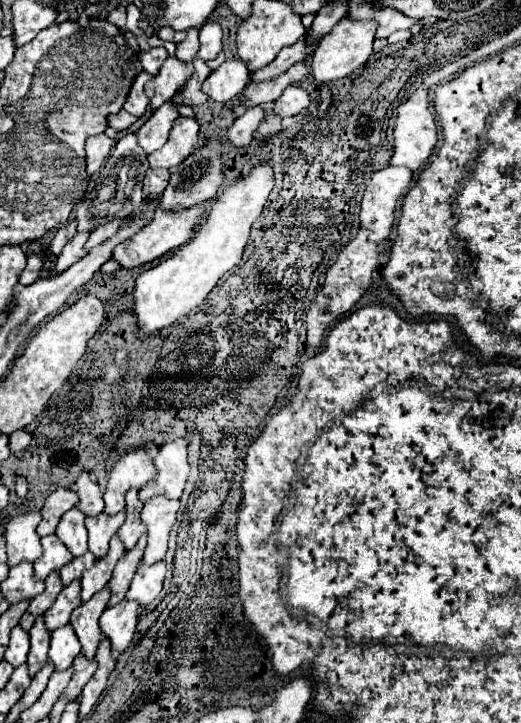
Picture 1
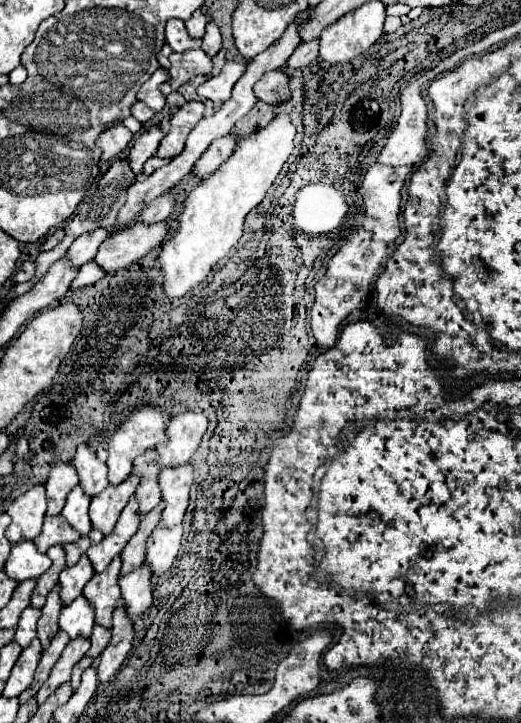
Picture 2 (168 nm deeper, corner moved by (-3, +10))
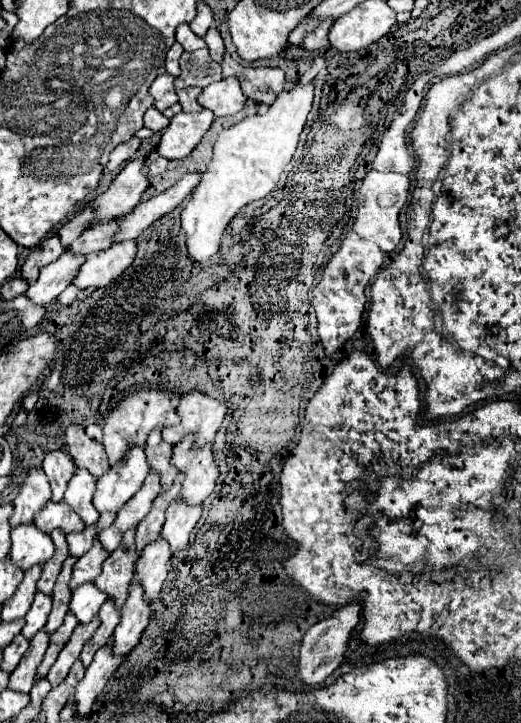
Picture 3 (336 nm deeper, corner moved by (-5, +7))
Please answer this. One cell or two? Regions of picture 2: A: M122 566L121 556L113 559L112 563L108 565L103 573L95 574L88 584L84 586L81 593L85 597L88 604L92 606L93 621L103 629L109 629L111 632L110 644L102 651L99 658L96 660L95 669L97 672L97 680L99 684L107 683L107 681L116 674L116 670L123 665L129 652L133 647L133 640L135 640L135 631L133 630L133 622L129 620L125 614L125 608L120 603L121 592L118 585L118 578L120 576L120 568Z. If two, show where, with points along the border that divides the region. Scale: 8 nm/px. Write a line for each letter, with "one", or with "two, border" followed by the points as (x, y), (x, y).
A: two, border (119, 602), (111, 614), (110, 629)

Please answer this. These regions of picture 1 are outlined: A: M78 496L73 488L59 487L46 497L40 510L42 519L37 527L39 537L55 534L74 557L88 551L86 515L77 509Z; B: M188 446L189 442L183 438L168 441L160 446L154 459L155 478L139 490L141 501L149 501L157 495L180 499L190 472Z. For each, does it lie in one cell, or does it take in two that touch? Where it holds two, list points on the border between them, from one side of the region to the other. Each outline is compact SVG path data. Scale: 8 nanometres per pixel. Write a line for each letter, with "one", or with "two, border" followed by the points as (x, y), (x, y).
A: two, border (76, 506), (70, 508), (58, 520), (54, 533)
B: one

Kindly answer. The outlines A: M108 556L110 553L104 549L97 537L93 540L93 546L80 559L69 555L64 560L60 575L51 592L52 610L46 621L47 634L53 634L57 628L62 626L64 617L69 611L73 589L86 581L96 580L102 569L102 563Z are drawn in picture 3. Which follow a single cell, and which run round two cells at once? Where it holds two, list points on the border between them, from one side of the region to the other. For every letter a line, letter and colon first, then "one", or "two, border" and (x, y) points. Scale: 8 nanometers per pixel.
A: two, border (79, 559), (73, 564), (68, 582), (72, 589)

